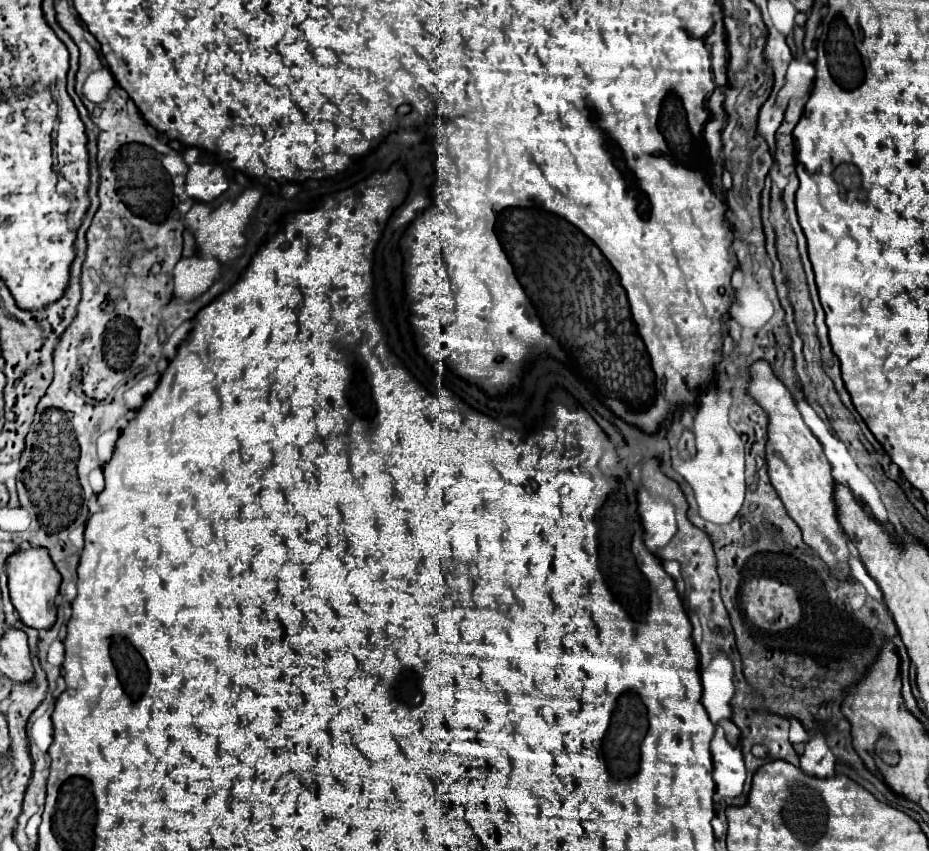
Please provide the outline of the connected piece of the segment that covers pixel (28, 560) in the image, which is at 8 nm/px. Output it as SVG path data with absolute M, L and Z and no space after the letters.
M32 546L28 550L16 552L12 560L8 560L8 588L12 604L20 616L20 620L30 628L50 628L56 622L56 604L54 598L60 586L60 574L52 564L52 558L46 548Z

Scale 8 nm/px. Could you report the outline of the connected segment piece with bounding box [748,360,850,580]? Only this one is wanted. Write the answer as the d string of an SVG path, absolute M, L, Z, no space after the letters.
M756 360L750 366L748 394L756 404L768 414L768 442L766 442L766 462L768 476L784 502L788 516L800 526L804 542L830 566L832 574L838 578L848 578L848 546L844 532L836 518L834 504L834 478L830 474L830 462L824 456L824 450L812 430L804 424L802 414L784 386L784 382L774 374L770 362Z

